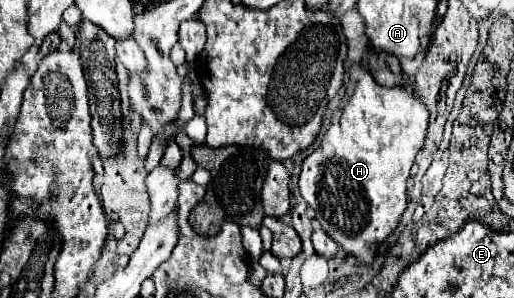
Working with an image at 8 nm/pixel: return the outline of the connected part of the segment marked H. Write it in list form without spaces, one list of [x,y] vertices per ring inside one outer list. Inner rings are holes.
[[[354,66],[346,86],[348,98],[334,114],[328,132],[320,146],[304,160],[300,174],[300,194],[314,208],[322,230],[338,244],[344,256],[356,258],[358,264],[372,264],[378,246],[398,228],[398,222],[408,206],[408,178],[414,158],[424,144],[428,110],[416,96],[412,86],[384,88],[374,82],[364,66]]]

